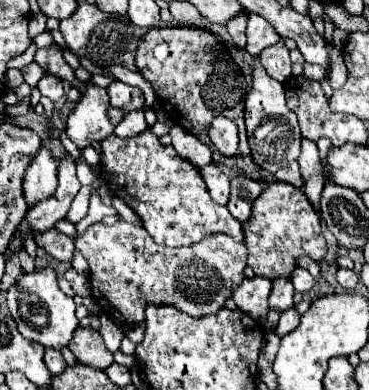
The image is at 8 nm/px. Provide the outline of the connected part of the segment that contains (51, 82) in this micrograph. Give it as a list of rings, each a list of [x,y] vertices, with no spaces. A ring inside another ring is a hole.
[[[47,74],[45,78],[41,78],[41,80],[39,80],[39,84],[37,84],[37,88],[39,88],[41,96],[51,98],[53,102],[61,100],[61,98],[63,98],[63,94],[65,94],[61,80],[59,80],[59,78],[55,78],[55,76],[51,76],[51,74]]]

